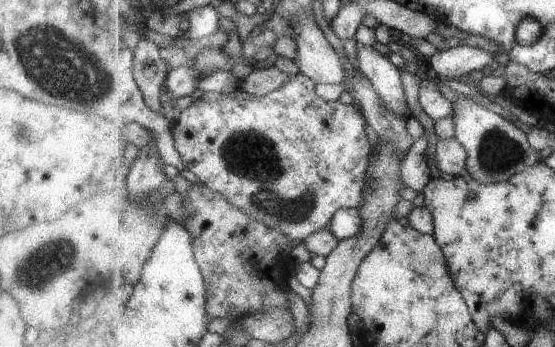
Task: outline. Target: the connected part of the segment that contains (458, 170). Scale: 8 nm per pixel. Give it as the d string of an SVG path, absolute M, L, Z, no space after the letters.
M455 136L436 143L434 160L440 171L460 177L466 174L468 159L467 150Z

